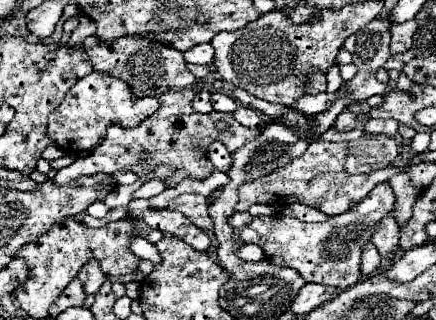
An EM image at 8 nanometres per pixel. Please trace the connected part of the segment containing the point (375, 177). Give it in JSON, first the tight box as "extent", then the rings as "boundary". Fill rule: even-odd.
{"extent":[236,139,402,215],"boundary":[[[314,139],[310,143],[310,147],[306,149],[306,153],[298,159],[292,159],[292,163],[288,163],[282,169],[276,169],[274,173],[260,177],[252,183],[244,183],[238,189],[240,201],[236,205],[236,211],[246,211],[246,207],[250,207],[252,203],[304,203],[310,207],[316,207],[320,211],[326,211],[330,215],[340,215],[346,213],[348,209],[356,207],[364,195],[368,195],[378,183],[388,181],[394,173],[398,173],[402,167],[386,167],[380,171],[374,171],[372,175],[350,175],[344,169],[344,155],[346,155],[346,143],[328,143],[322,139]],[[368,187],[366,189],[362,189]],[[328,203],[328,205],[324,205]]]}

